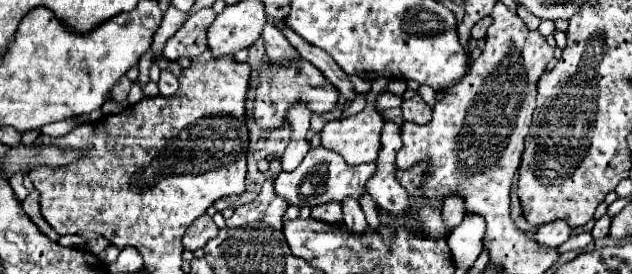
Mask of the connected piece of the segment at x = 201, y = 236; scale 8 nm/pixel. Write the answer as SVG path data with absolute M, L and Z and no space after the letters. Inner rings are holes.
M204 215L204 217L200 217L200 221L194 221L194 223L186 229L186 233L184 233L184 237L182 237L182 247L194 253L196 249L204 247L204 245L208 243L208 239L212 239L212 237L216 237L216 235L218 235L216 223L212 221L212 217Z

